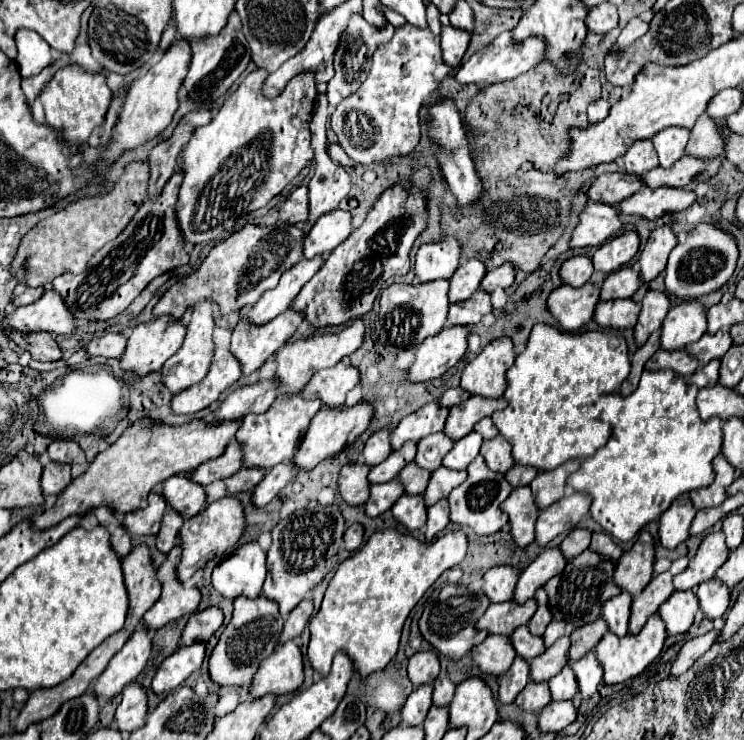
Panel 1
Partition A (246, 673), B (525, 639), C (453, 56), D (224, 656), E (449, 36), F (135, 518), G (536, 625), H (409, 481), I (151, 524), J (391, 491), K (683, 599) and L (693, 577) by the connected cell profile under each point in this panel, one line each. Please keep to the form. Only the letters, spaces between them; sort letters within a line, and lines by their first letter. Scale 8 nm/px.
A D
B
C E
F I
G
H
J
K
L

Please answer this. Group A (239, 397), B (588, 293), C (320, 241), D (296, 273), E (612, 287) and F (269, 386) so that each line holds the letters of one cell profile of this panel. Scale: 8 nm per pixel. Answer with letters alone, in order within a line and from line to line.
A F
B
C
D
E

